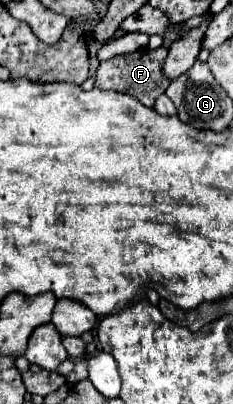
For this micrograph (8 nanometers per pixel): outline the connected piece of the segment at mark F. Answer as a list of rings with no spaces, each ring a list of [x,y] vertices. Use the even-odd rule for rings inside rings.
[[[166,47],[158,49],[138,49],[128,55],[116,55],[108,61],[102,61],[96,73],[96,87],[100,89],[112,89],[118,93],[128,93],[130,97],[138,99],[142,105],[152,107],[154,101],[168,89],[168,79],[162,75],[162,63],[168,55]]]

